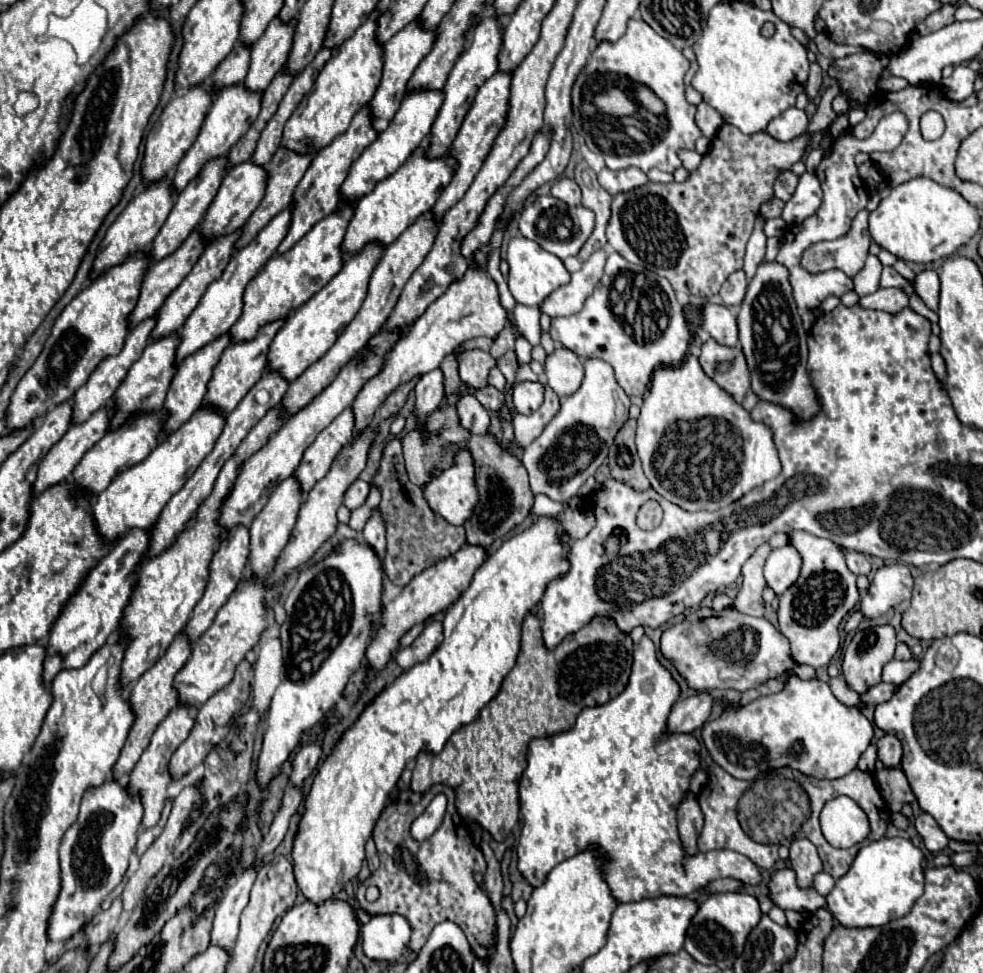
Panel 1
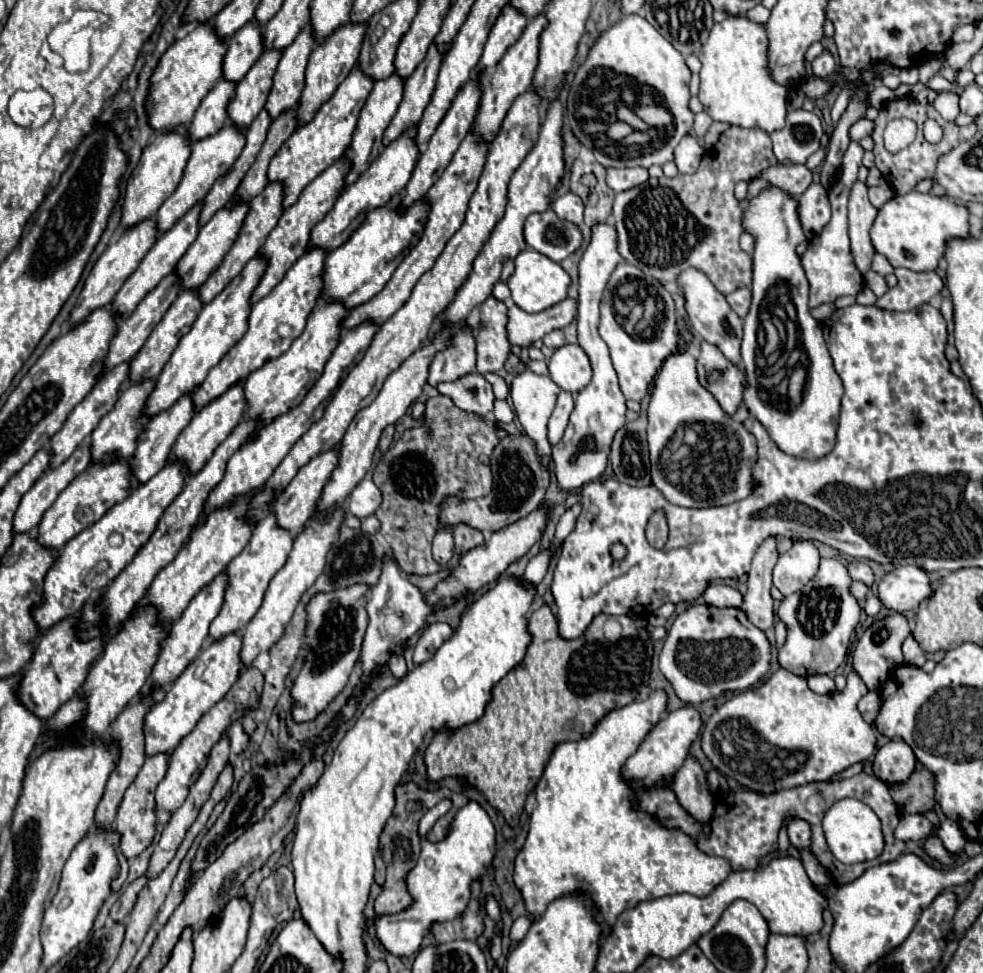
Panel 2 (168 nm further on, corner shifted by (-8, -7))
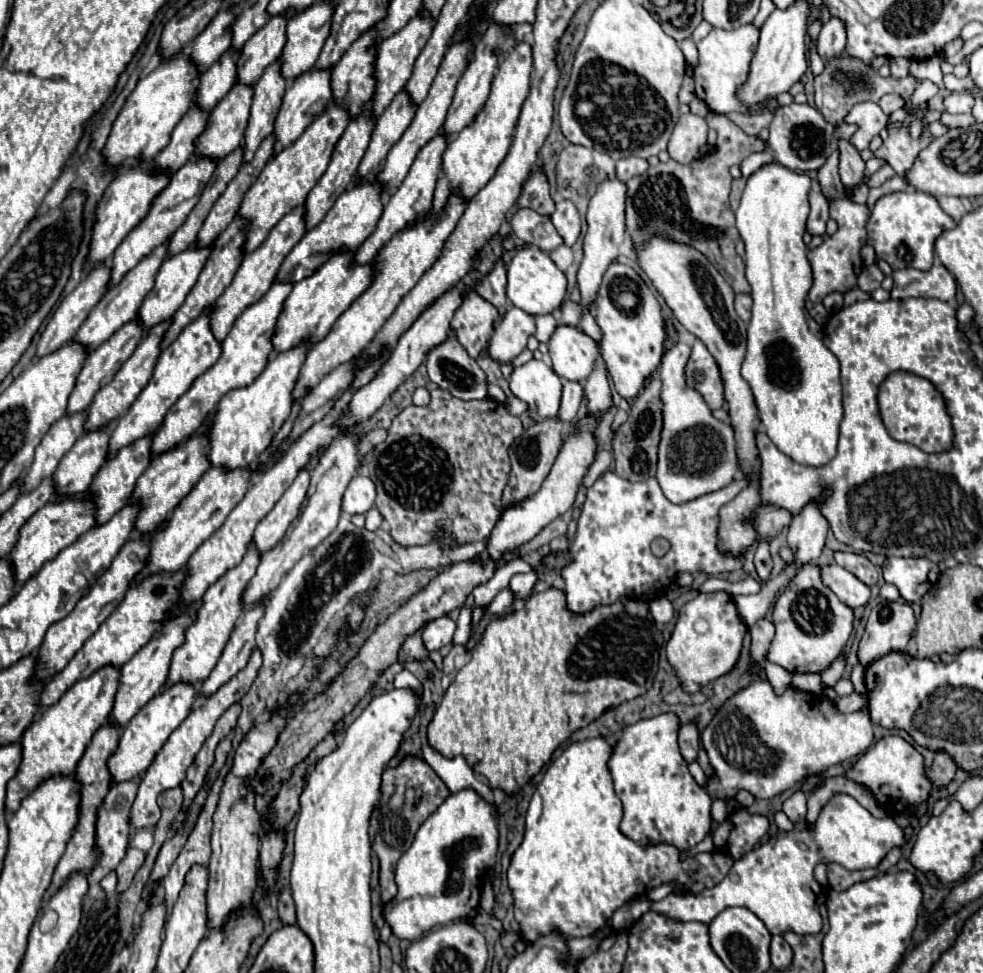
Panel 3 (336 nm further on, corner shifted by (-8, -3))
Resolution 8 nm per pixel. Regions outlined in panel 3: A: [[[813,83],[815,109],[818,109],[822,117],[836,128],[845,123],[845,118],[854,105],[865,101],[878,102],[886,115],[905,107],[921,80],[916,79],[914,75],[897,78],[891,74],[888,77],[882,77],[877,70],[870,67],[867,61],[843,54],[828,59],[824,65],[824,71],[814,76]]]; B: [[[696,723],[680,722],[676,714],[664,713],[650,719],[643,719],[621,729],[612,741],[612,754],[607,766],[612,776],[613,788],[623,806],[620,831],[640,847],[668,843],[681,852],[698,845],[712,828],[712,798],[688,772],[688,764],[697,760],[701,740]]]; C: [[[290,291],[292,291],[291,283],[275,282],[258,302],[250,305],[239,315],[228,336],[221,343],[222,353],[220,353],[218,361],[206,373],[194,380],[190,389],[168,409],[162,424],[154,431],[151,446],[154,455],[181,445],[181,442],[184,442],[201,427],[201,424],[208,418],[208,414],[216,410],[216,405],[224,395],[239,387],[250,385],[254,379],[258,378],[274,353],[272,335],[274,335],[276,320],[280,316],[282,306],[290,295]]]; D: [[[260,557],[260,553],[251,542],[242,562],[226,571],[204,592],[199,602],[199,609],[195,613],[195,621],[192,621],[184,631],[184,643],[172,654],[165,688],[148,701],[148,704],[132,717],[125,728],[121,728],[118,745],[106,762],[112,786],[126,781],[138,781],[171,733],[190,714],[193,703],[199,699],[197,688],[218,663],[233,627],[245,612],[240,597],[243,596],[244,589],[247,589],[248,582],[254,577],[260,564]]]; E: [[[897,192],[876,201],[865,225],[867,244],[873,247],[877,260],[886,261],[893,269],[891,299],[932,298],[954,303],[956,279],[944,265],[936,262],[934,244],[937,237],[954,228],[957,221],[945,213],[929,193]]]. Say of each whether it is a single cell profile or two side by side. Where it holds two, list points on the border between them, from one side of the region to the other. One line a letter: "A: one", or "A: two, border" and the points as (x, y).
A: two, border (877, 101), (884, 94), (894, 93), (905, 103)
B: two, border (681, 722), (677, 729), (676, 737), (679, 744), (679, 752), (688, 763)
C: one
D: two, border (197, 687), (178, 682), (165, 688)
E: two, border (936, 262), (927, 270), (913, 267), (893, 270)

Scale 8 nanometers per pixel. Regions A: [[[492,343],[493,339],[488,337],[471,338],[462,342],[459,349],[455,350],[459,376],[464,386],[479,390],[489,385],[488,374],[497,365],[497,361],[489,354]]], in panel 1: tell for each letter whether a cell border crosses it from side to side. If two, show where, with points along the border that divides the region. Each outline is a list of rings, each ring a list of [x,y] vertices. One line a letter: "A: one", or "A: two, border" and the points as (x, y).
A: two, border (459, 349), (479, 348), (488, 352)

